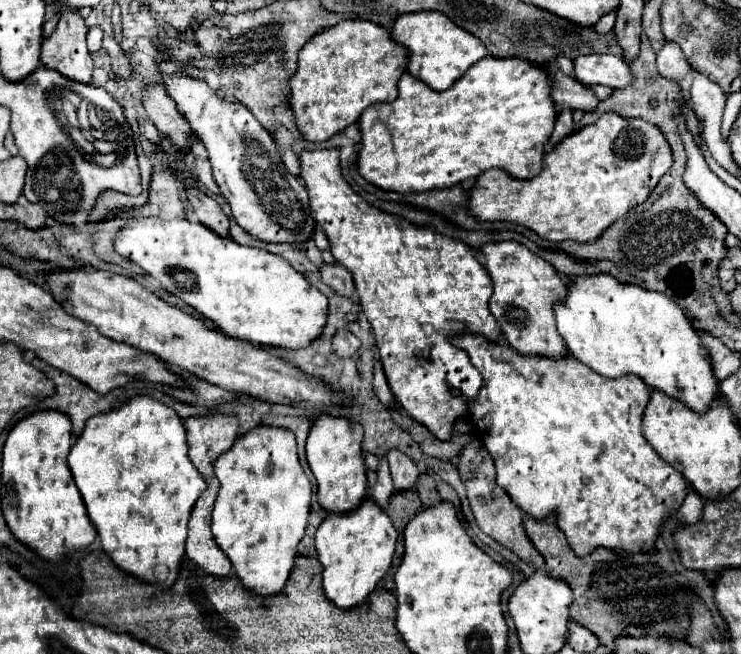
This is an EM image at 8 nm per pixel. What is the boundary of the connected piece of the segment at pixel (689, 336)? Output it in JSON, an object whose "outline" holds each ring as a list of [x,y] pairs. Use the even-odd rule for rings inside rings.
{"outline":[[[609,273],[575,275],[563,299],[553,303],[557,331],[569,353],[603,377],[635,373],[649,387],[683,401],[693,411],[707,411],[719,393],[699,335],[669,297],[633,283],[619,283]]]}

